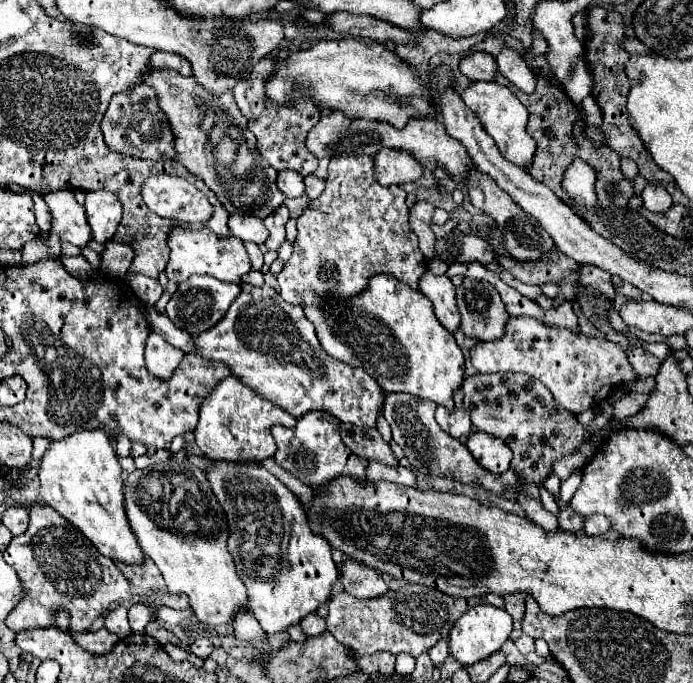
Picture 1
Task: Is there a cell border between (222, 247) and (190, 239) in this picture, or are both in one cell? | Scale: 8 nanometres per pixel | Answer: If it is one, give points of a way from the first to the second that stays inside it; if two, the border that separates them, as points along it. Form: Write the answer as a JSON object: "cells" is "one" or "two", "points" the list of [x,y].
{"cells":"one","points":[[192,247]]}

